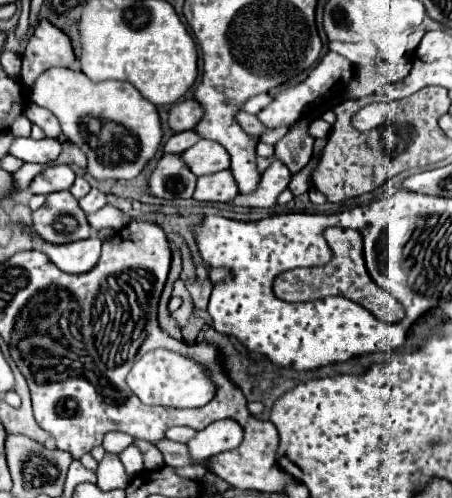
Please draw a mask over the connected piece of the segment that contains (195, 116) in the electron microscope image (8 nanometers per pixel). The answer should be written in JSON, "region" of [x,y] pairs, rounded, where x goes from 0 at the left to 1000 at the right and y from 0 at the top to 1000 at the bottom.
{"region":[[[409,201],[409,205],[396,205],[378,217],[374,225],[374,249],[387,265],[405,265],[405,261],[418,261],[418,257],[431,257],[454,233],[454,221],[449,213],[431,201]]]}

